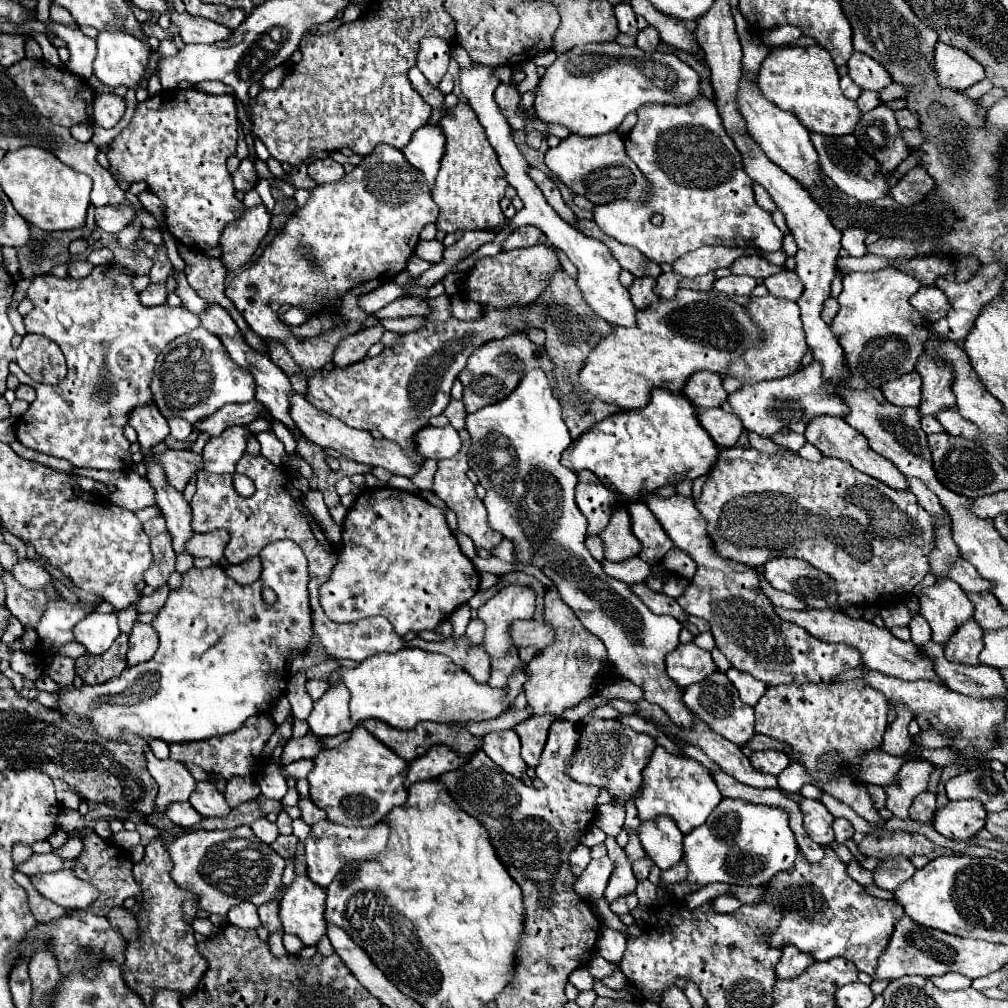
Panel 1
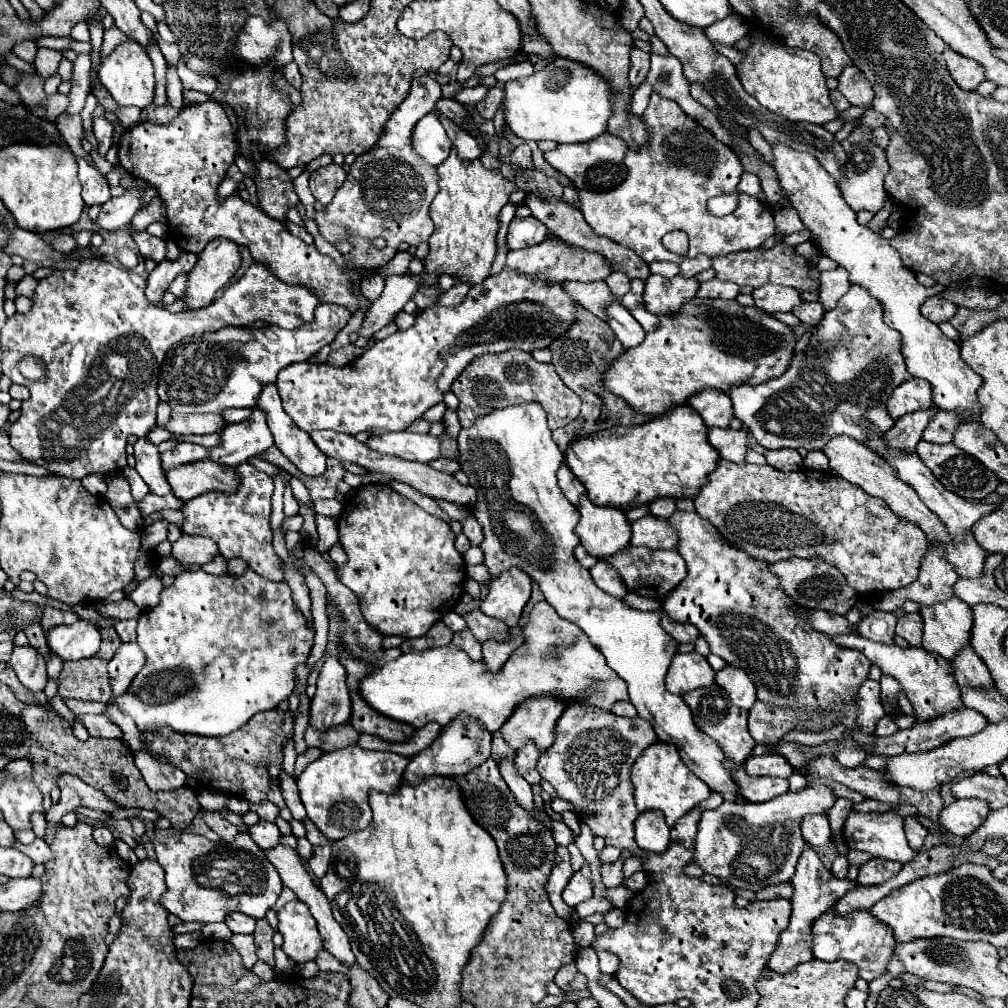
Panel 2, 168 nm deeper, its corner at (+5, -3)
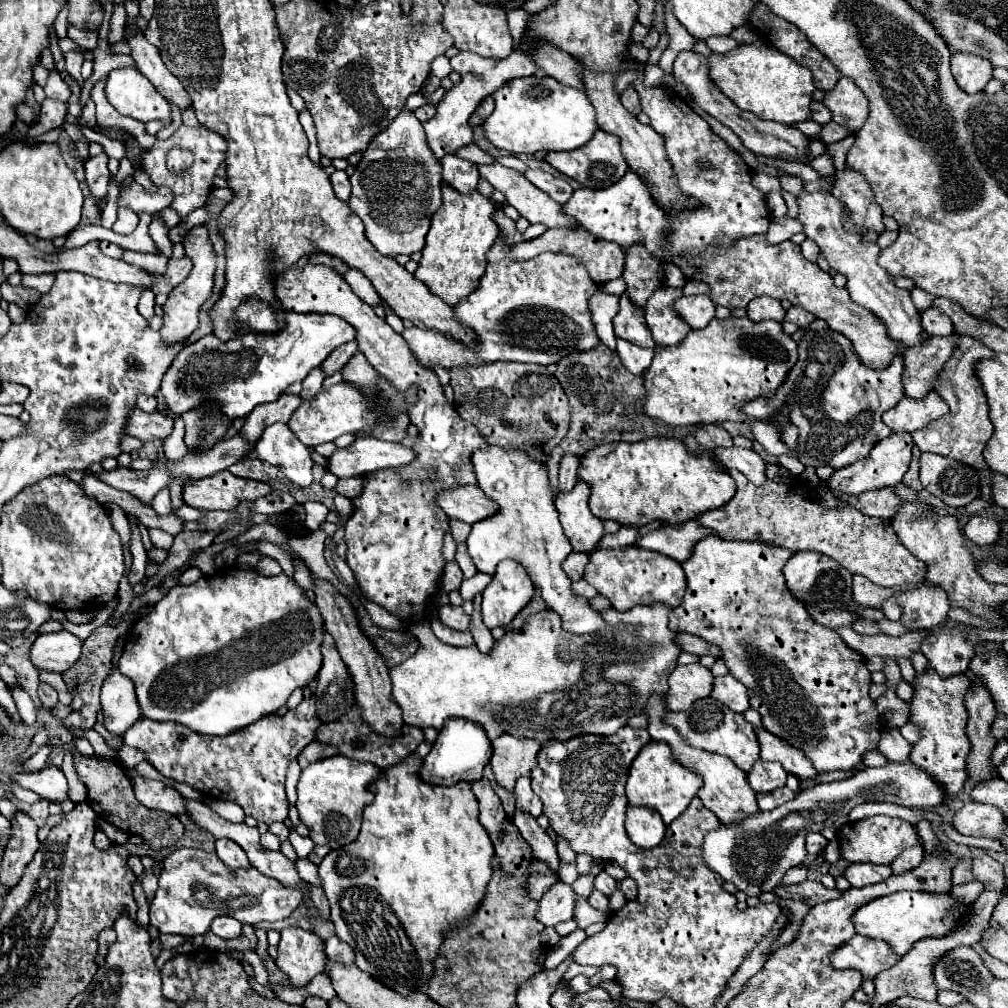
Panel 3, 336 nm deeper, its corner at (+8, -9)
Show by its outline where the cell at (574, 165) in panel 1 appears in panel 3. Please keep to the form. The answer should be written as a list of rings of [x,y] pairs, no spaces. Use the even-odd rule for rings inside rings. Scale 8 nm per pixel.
[[[597,130],[595,136],[591,138],[591,142],[587,142],[585,146],[581,146],[573,152],[547,152],[545,162],[549,162],[561,174],[577,180],[585,188],[609,188],[615,182],[619,182],[621,176],[629,168],[623,154],[621,154],[619,138],[613,136],[613,134],[607,134],[603,130]]]

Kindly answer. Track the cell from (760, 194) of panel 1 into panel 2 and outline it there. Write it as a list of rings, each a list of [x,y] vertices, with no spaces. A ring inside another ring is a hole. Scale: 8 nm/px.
[[[744,172],[744,174],[742,174],[742,180],[740,180],[740,184],[738,184],[738,188],[740,188],[742,192],[746,192],[746,194],[752,194],[752,196],[758,196],[760,200],[764,200],[764,194],[760,192],[760,180],[758,180],[756,174]]]

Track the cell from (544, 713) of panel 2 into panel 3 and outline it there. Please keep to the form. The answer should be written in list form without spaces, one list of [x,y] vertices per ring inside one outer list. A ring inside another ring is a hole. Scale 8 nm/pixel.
[[[501,734],[493,742],[491,766],[495,782],[513,790],[513,784],[521,776],[529,776],[533,766],[537,766],[537,752],[541,744],[535,738],[517,738]]]

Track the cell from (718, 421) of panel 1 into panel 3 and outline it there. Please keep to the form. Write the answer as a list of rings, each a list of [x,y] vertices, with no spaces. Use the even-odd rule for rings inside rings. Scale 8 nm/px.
[[[737,446],[721,448],[721,450],[715,450],[715,456],[725,468],[729,468],[729,470],[737,468],[755,486],[761,486],[767,480],[765,478],[765,462],[751,448],[737,448]]]

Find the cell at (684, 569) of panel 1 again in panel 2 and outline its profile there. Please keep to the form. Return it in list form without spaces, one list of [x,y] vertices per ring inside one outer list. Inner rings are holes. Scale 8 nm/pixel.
[[[628,544],[616,556],[602,558],[602,562],[610,564],[618,572],[618,576],[624,582],[628,592],[634,592],[634,594],[646,596],[646,598],[654,598],[654,600],[664,600],[676,588],[676,584],[680,584],[686,576],[686,564],[676,550],[650,550],[644,546],[636,548],[636,546]]]

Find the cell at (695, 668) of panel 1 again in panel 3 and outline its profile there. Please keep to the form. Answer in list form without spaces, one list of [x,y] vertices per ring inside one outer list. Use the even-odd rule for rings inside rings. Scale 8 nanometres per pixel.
[[[703,664],[677,666],[669,674],[669,692],[665,694],[665,704],[669,710],[687,710],[695,700],[711,694],[713,674]]]

